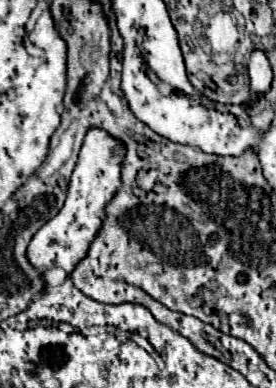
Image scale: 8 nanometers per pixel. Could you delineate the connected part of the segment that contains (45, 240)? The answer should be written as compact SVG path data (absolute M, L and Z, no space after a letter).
M97 128L87 132L83 148L79 152L79 162L69 182L65 206L53 220L37 230L27 248L31 266L37 268L43 276L51 268L63 268L69 272L87 254L87 248L101 226L103 208L119 188L119 168L123 162L123 154L123 146L119 146L117 140L113 140L107 132Z

